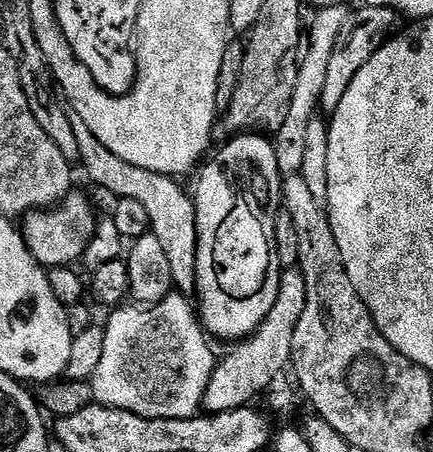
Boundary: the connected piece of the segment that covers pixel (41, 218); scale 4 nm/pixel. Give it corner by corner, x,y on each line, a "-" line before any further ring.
73,190
51,210
29,212
22,220
24,242
30,254
45,269
75,265
94,238
98,212
79,190

